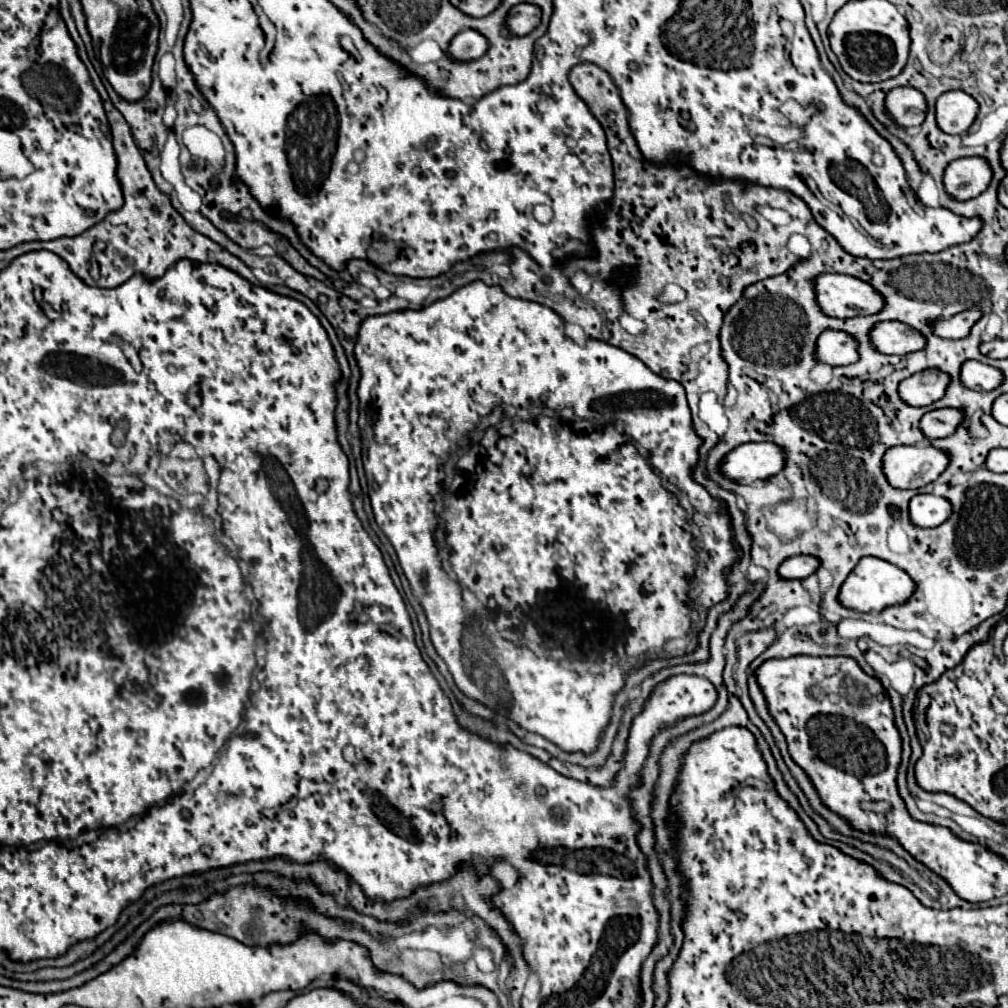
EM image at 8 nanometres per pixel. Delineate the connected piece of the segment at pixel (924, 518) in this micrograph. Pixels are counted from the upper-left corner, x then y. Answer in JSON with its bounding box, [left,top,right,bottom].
[908,494,952,528]

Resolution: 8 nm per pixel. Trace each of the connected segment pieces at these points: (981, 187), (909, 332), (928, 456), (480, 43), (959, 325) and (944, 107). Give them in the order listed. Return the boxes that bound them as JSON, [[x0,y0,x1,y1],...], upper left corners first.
[[944,156,992,202],[868,322,926,354],[882,446,948,490],[448,30,488,62],[932,308,982,338],[936,90,978,134]]

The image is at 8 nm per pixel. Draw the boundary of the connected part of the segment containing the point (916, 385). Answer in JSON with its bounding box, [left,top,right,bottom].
[898,370,948,406]

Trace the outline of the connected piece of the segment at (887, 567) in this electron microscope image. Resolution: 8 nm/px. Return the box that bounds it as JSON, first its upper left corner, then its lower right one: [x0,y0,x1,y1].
[840,556,914,612]

